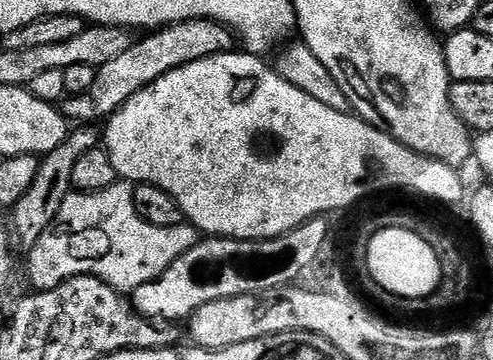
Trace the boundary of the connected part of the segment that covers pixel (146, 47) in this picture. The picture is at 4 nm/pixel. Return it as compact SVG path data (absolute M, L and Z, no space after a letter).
M210 19L179 21L177 25L166 25L141 37L144 37L141 41L140 38L133 40L126 52L96 71L94 87L90 87L86 95L74 95L63 102L62 112L69 122L103 122L117 113L131 97L138 95L138 91L162 79L162 75L178 67L186 67L190 63L198 63L198 59L230 53L234 49L232 30Z

